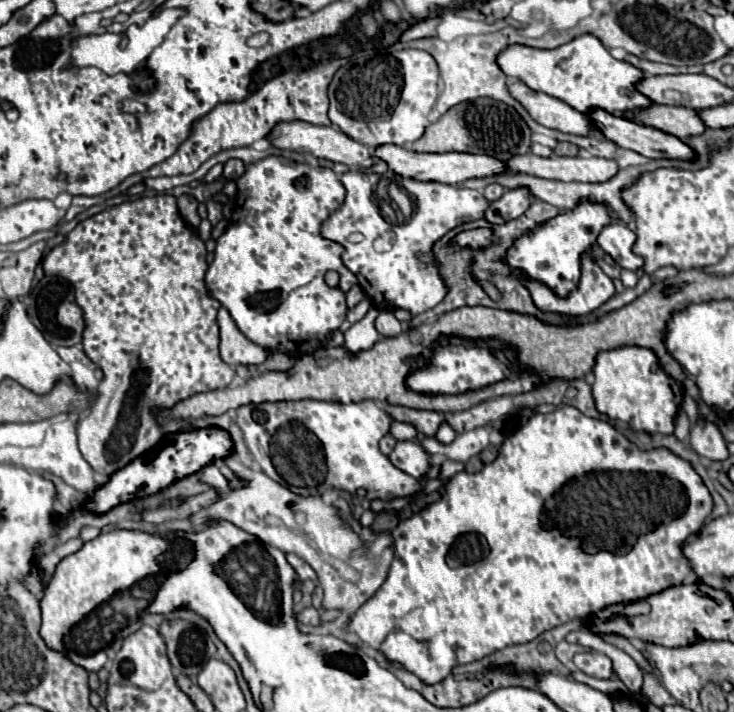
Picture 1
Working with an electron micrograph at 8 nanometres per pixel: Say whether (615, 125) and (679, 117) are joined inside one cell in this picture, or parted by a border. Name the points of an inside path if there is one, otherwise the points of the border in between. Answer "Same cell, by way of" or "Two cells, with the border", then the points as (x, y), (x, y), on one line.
Two cells, with the border (621, 115), (622, 118), (639, 122), (644, 124), (644, 126), (651, 126), (656, 128), (656, 130), (662, 130), (666, 134), (683, 139)

